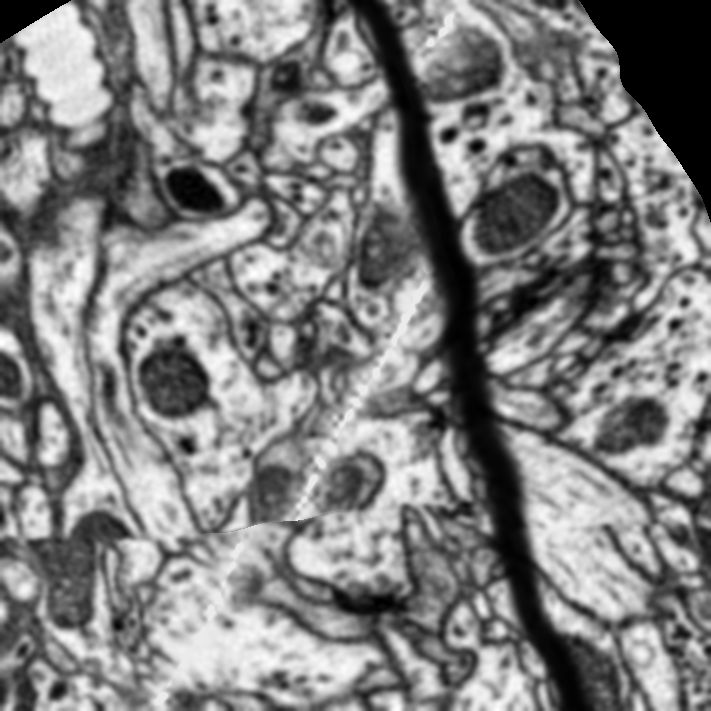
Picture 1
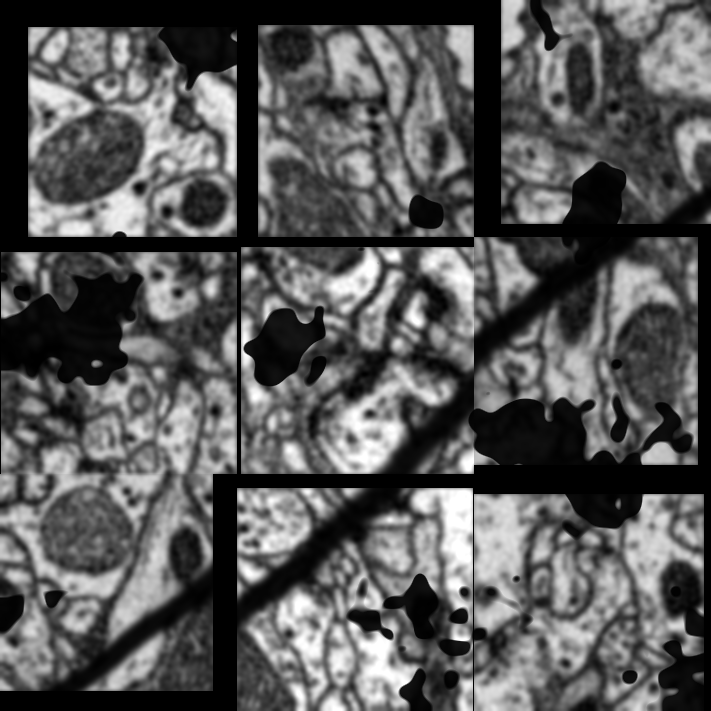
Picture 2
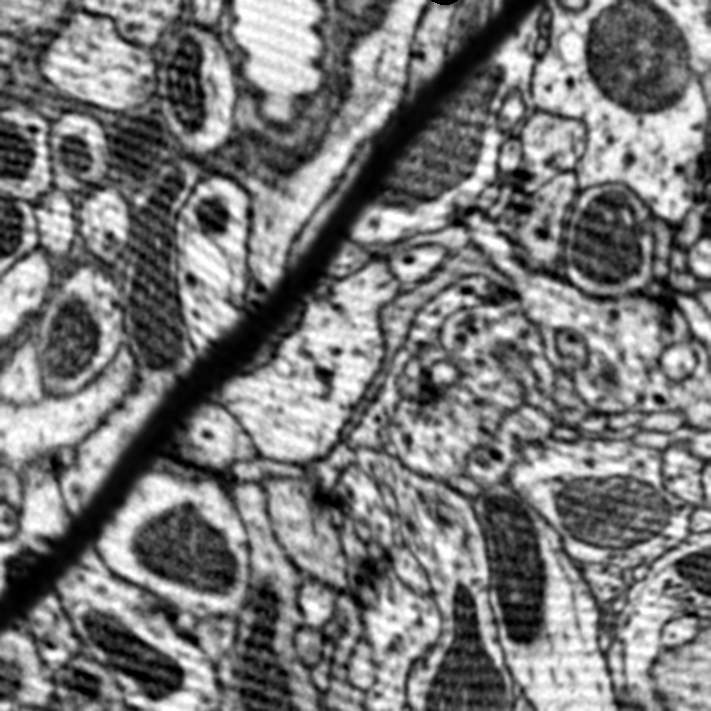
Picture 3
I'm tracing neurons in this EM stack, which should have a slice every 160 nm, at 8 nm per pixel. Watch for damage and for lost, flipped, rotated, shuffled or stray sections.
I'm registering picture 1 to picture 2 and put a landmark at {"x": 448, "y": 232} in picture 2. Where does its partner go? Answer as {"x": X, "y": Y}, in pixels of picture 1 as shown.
{"x": 263, "y": 270}

